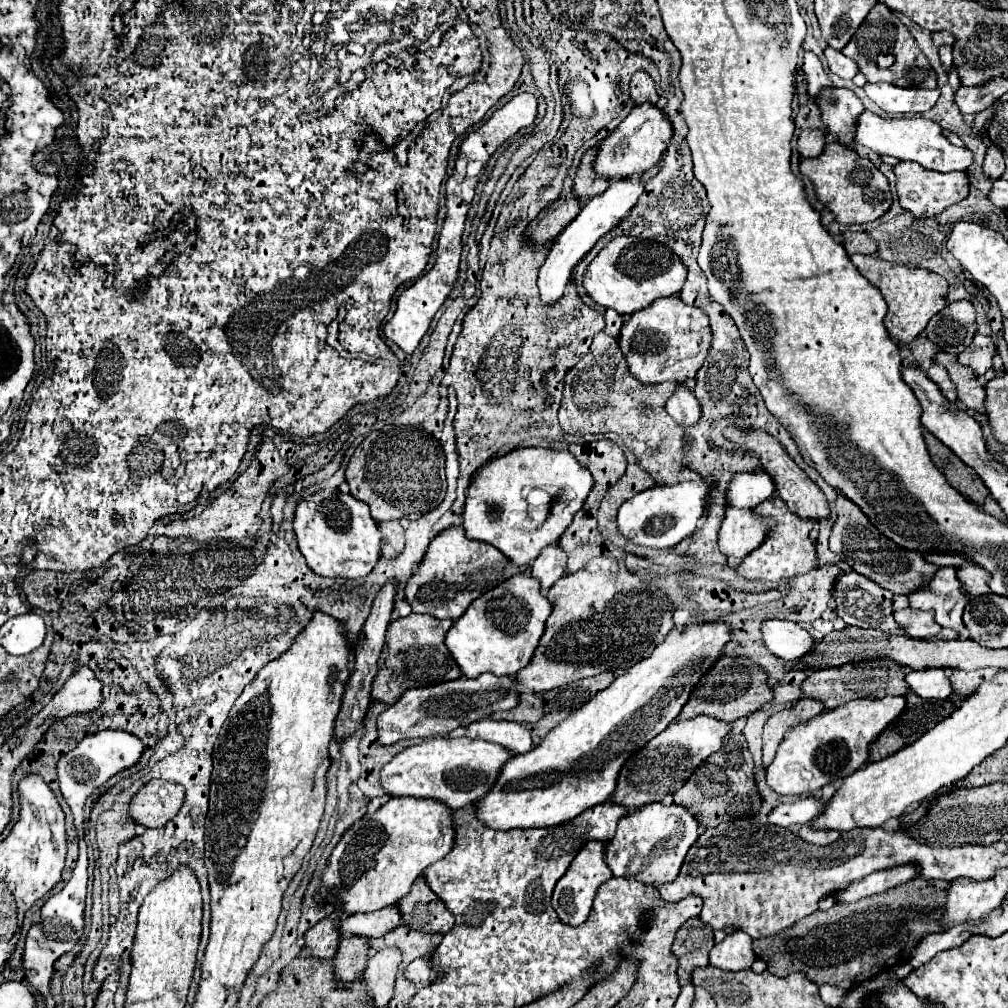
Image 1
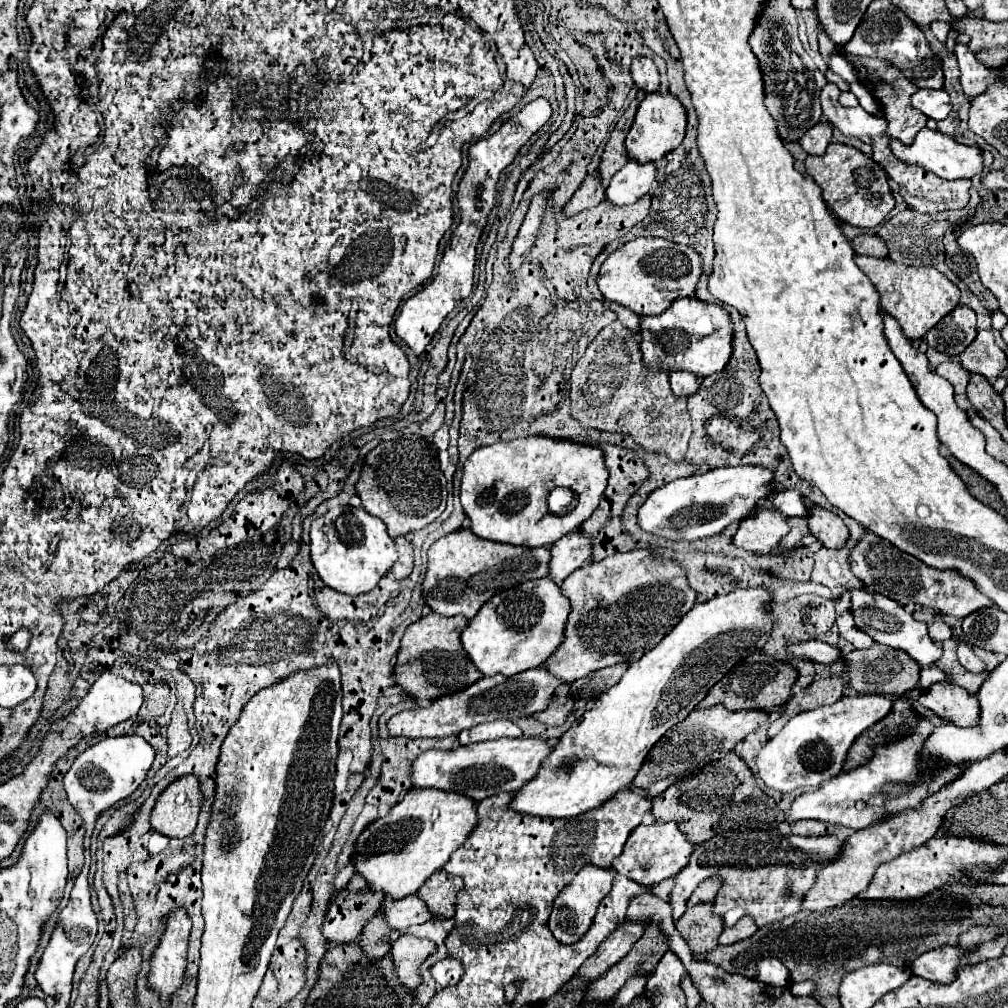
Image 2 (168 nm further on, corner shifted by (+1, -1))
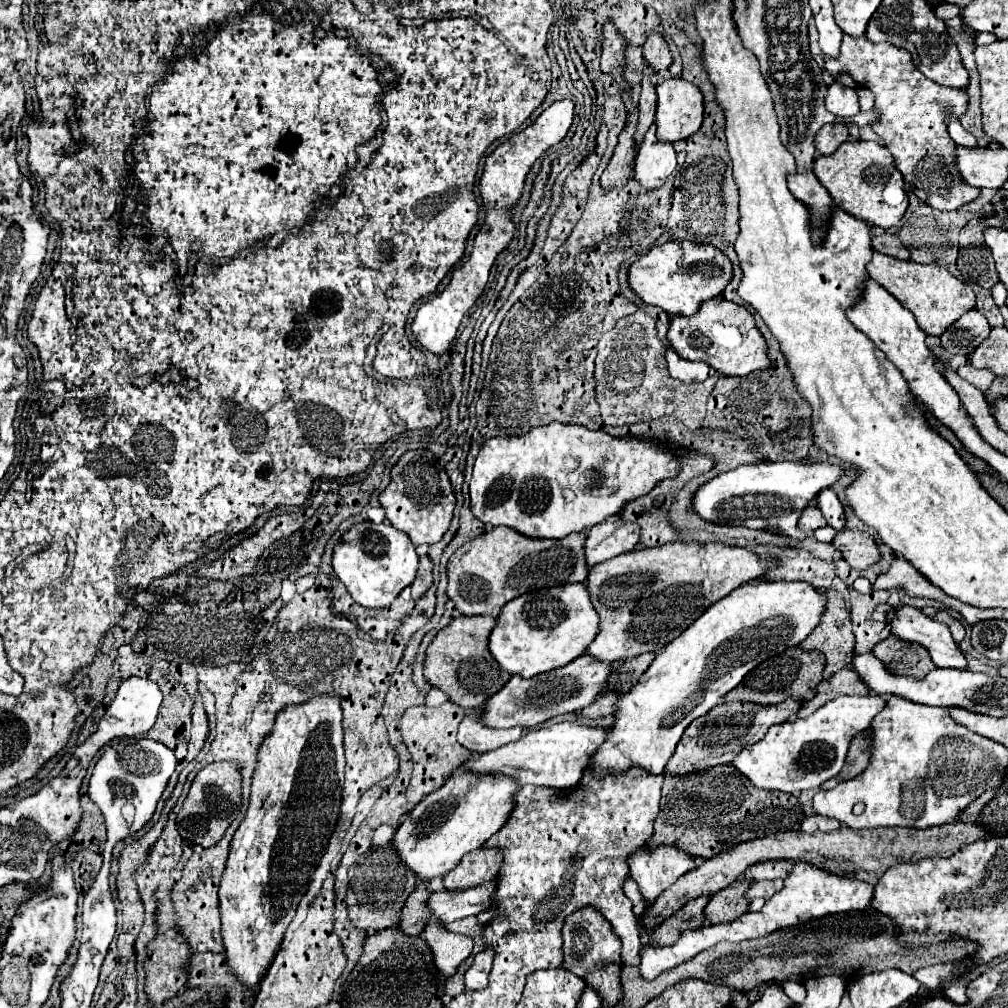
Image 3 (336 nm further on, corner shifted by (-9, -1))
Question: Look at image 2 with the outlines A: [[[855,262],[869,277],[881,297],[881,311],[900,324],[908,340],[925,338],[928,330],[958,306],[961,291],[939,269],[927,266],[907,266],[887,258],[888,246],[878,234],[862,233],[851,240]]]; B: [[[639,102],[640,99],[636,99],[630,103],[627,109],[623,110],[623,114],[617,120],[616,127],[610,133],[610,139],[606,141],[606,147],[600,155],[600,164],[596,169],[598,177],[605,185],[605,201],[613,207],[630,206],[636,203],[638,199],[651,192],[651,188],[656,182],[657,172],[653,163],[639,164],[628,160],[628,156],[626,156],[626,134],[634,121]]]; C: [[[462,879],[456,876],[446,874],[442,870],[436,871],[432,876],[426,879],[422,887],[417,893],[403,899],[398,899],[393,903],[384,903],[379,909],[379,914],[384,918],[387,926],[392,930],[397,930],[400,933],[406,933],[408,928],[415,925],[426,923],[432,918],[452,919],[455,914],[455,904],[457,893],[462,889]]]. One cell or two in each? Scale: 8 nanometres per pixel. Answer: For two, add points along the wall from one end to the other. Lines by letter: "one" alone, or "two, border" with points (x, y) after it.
A: two, border (855, 255), (871, 256), (886, 258)
B: two, border (629, 160), (606, 183), (606, 186)
C: two, border (414, 894), (421, 900), (433, 917)

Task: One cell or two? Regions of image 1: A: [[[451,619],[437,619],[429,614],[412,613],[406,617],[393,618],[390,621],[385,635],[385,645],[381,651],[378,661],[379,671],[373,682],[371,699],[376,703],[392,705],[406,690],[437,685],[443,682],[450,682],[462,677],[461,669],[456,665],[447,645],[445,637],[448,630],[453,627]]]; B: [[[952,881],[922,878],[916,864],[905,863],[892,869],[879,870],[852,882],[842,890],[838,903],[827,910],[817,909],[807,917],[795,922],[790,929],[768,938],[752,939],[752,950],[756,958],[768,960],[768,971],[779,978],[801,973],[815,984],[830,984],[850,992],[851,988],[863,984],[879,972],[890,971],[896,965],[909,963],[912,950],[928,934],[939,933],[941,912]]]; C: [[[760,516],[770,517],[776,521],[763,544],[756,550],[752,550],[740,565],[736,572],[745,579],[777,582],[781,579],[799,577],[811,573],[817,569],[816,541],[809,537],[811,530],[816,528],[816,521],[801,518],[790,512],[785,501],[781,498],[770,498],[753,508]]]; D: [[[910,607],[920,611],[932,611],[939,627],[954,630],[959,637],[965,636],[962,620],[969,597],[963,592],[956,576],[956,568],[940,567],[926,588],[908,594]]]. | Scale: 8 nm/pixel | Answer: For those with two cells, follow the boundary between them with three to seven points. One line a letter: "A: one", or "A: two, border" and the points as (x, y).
A: one
B: two, border (919, 876), (891, 889), (854, 901), (838, 903)
C: one
D: one

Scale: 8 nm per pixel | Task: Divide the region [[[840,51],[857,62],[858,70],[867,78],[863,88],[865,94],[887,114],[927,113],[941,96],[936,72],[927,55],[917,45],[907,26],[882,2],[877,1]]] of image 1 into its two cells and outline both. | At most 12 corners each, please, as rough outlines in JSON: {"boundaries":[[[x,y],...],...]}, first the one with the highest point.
{"boundaries":[[[877,1],[840,51],[867,83],[938,88],[907,26]],[[866,83],[865,94],[887,114],[921,114],[938,88]]]}

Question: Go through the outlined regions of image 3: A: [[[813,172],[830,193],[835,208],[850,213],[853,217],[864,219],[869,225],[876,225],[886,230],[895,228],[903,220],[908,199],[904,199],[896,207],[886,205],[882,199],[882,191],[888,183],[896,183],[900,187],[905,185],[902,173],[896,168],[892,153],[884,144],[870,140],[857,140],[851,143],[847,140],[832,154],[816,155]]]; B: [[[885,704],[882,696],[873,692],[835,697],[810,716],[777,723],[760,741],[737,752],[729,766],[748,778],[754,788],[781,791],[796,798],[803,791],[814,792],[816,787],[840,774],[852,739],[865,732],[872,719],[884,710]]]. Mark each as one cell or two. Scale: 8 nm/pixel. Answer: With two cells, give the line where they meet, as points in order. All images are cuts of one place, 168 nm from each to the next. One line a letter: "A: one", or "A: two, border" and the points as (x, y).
A: one
B: one

